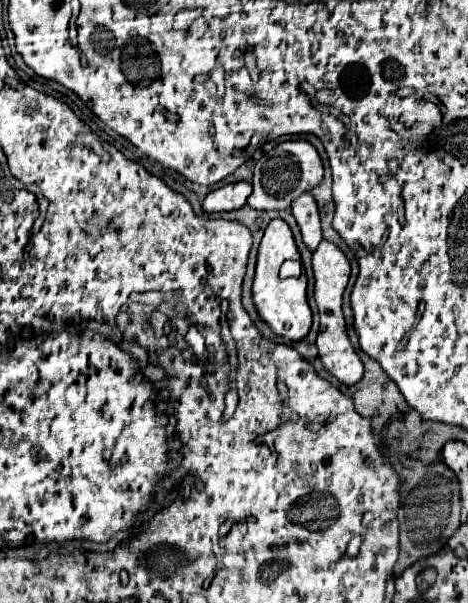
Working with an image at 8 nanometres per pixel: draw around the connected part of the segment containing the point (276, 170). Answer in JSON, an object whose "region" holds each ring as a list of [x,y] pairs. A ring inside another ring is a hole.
{"region":[[[307,141],[279,143],[255,163],[253,193],[249,195],[247,205],[259,211],[289,209],[299,195],[313,191],[321,179],[323,179],[323,163],[317,149],[311,143]]]}

